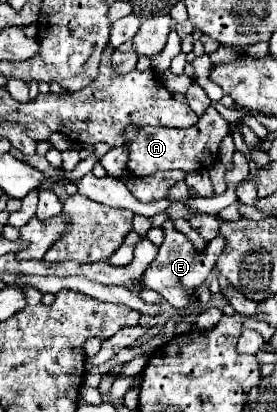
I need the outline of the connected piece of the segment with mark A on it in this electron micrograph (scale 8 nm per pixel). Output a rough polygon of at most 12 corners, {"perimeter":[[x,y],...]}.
{"perimeter":[[215,108],[189,128],[143,126],[129,172],[209,168],[229,132]]}

